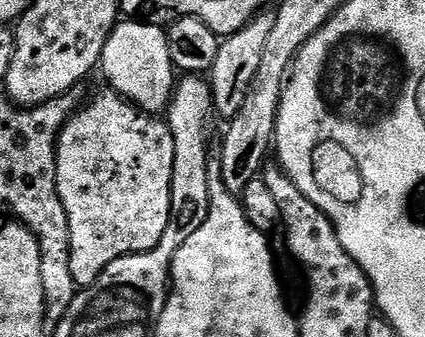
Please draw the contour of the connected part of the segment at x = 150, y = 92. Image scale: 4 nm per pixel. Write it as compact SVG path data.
M127 18L115 25L105 42L101 73L110 87L124 100L131 101L145 112L159 114L171 102L175 93L177 70L173 58L169 58L167 33L155 24L142 24L139 18Z

